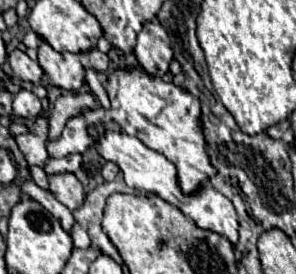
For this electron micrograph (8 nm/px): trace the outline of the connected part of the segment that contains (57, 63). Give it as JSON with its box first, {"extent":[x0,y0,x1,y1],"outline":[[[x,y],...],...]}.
{"extent":[39,42,85,92],"outline":[[[47,42],[39,44],[39,64],[53,86],[79,92],[85,84],[85,70],[77,54],[55,52]]]}

